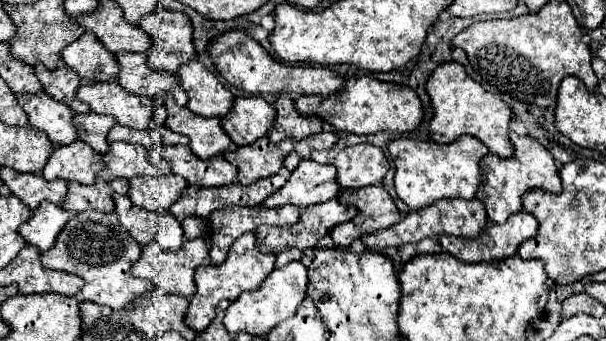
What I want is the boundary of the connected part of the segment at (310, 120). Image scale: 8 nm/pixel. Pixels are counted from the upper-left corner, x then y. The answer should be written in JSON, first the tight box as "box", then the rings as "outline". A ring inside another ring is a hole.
{"box":[268,95,322,143],"outline":[[[282,95],[276,105],[276,119],[272,129],[268,131],[268,139],[272,143],[278,143],[282,139],[294,139],[300,141],[304,137],[316,135],[322,131],[322,119],[316,117],[302,117],[296,109],[294,109],[294,101],[288,99],[286,95]]]}

